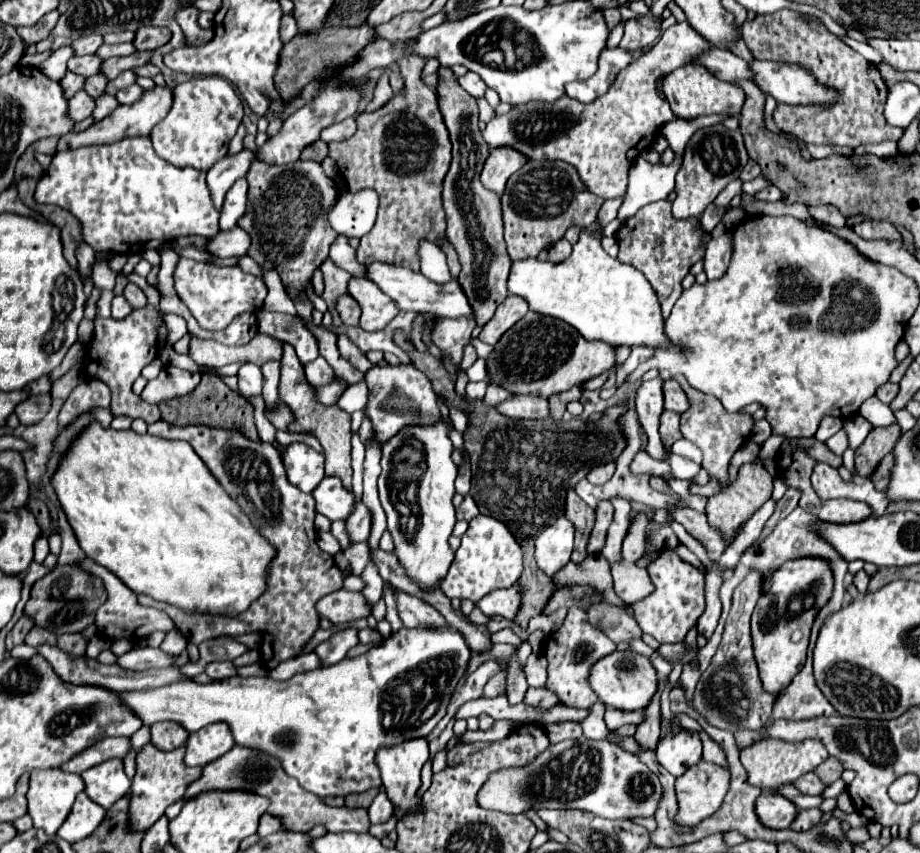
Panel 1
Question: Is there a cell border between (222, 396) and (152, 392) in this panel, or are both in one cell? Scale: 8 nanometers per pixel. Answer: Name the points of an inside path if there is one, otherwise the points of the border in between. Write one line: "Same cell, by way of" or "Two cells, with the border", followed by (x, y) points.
Two cells, with the border (159, 406), (160, 403), (179, 399), (193, 393), (200, 384), (200, 381), (202, 381), (202, 374)

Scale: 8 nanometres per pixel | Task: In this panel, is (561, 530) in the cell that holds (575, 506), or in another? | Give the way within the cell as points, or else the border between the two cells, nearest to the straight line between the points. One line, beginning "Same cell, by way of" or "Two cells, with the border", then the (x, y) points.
Two cells, with the border (565, 516), (566, 519), (568, 519), (568, 521), (572, 523), (573, 530), (575, 530), (575, 539), (573, 542), (573, 553), (571, 556), (571, 560)

